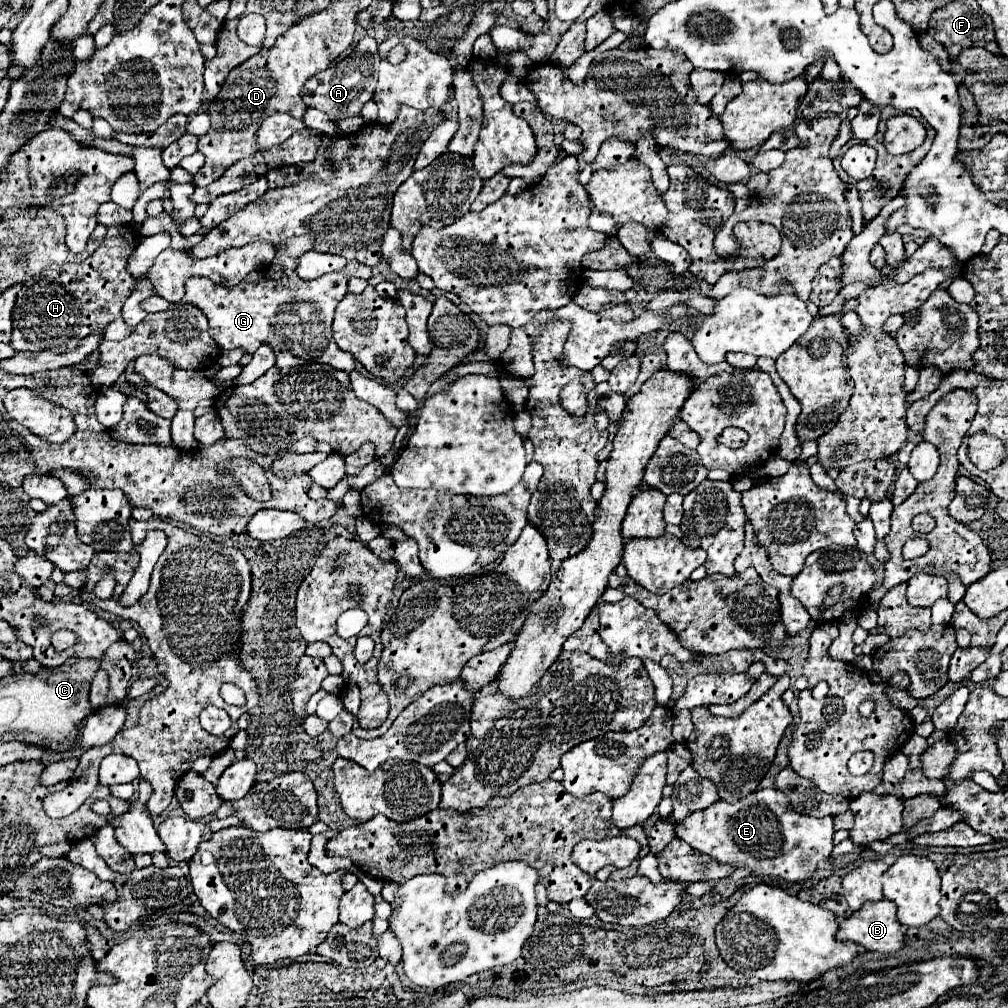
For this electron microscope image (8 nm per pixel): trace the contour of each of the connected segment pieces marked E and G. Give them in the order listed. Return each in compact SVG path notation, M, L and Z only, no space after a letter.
M758 789L750 793L748 797L736 801L736 803L726 803L726 801L716 801L714 805L696 811L694 815L686 817L682 823L676 825L676 837L684 839L690 847L698 849L700 853L706 853L714 859L718 859L722 865L732 865L734 869L748 869L754 875L764 875L764 877L780 877L790 883L802 883L808 881L814 871L818 869L820 861L826 861L832 851L832 833L834 833L834 817L804 817L796 813L788 797L778 791L778 789Z
M310 237L288 239L282 247L278 247L276 259L266 269L252 271L236 287L220 287L202 277L190 279L186 283L186 295L182 301L194 303L202 309L210 323L210 337L222 349L242 347L246 353L254 353L262 343L268 343L276 353L276 367L280 369L318 361L350 373L354 371L352 355L342 351L332 339L334 309L348 291L348 279L370 279L372 269L358 261L348 261L344 271L328 273L314 281L300 281L294 269L300 255L310 249Z

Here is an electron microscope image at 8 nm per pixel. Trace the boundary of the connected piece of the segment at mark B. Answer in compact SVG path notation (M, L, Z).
M888 899L864 903L860 911L840 923L836 939L858 943L866 951L900 951L904 947L904 931L896 919L896 905Z

